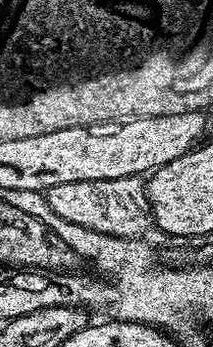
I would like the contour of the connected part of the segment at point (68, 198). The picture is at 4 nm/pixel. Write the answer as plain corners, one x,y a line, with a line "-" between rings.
141,176
56,183
56,187
45,190
44,196
48,207
52,207
60,219
68,219
68,223
76,223
104,235
141,238
145,234
142,232
152,225
146,181

